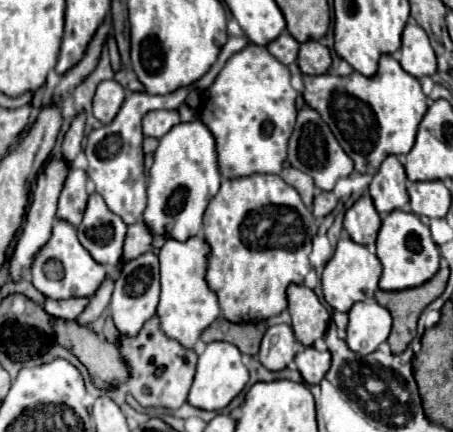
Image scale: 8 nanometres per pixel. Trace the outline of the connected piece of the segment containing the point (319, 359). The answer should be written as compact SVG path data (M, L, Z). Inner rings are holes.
M309 346L295 356L295 364L307 384L319 384L331 366L331 354Z

